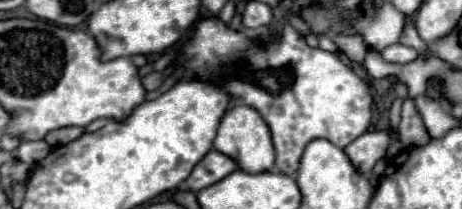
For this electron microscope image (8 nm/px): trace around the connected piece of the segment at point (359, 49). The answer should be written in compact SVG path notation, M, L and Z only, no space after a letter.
M334 36L334 42L352 62L362 64L368 52L368 46L364 44L364 40L360 40L360 36Z

